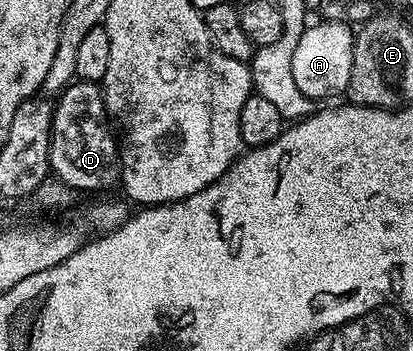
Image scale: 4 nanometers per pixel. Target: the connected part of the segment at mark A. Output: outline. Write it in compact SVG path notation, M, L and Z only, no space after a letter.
M339 20L307 25L292 52L292 78L306 98L321 100L340 93L343 95L349 89L355 31L347 21Z

